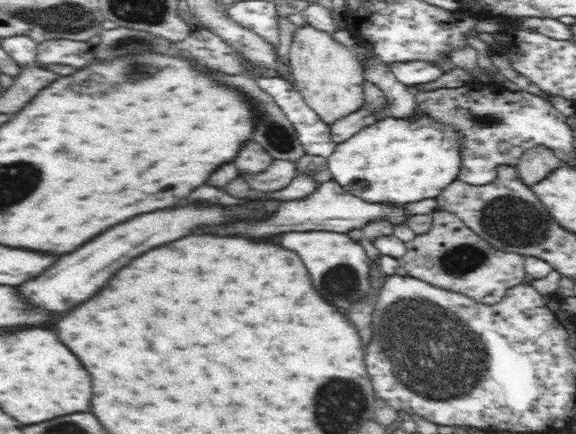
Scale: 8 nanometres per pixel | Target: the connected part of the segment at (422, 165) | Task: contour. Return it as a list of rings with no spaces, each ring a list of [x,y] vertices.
[[[417,110],[411,116],[379,117],[371,126],[355,132],[351,138],[336,145],[335,152],[326,157],[331,176],[356,197],[370,203],[407,204],[423,198],[439,196],[454,180],[458,179],[462,165],[462,134],[453,126],[445,126]]]

